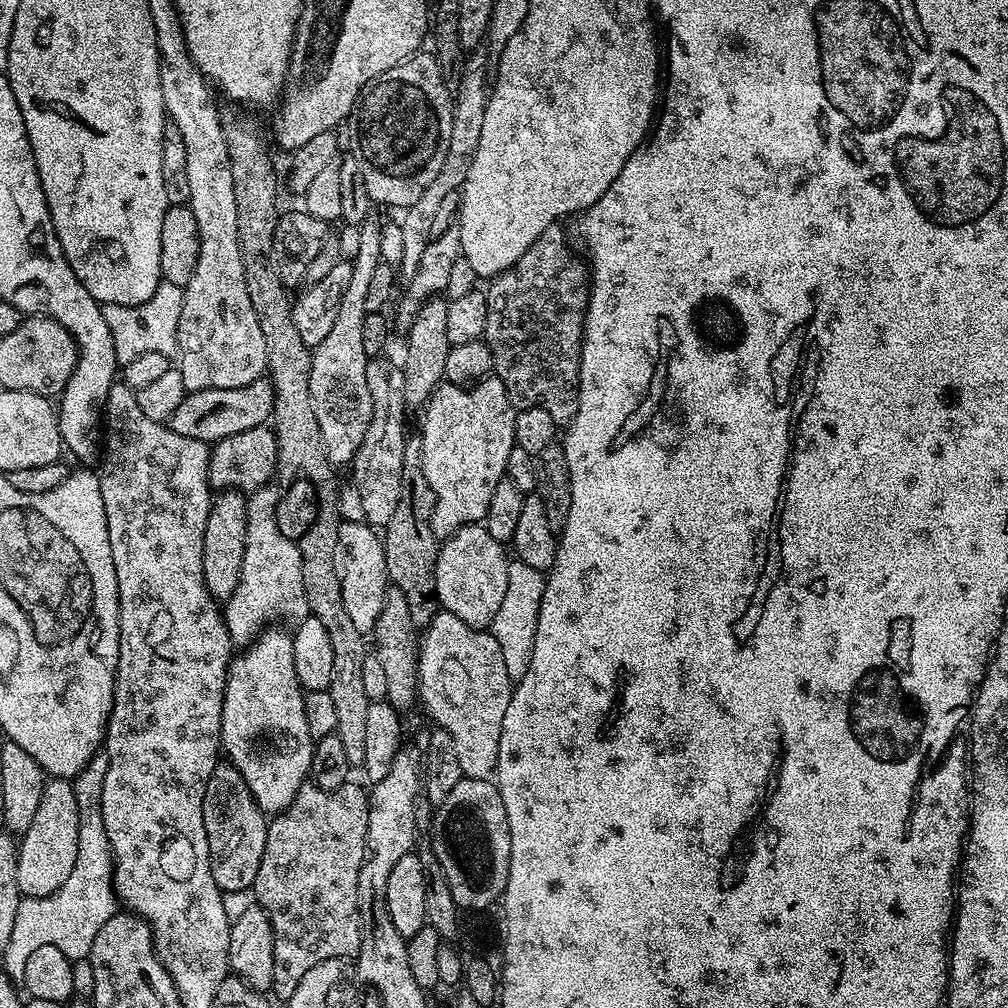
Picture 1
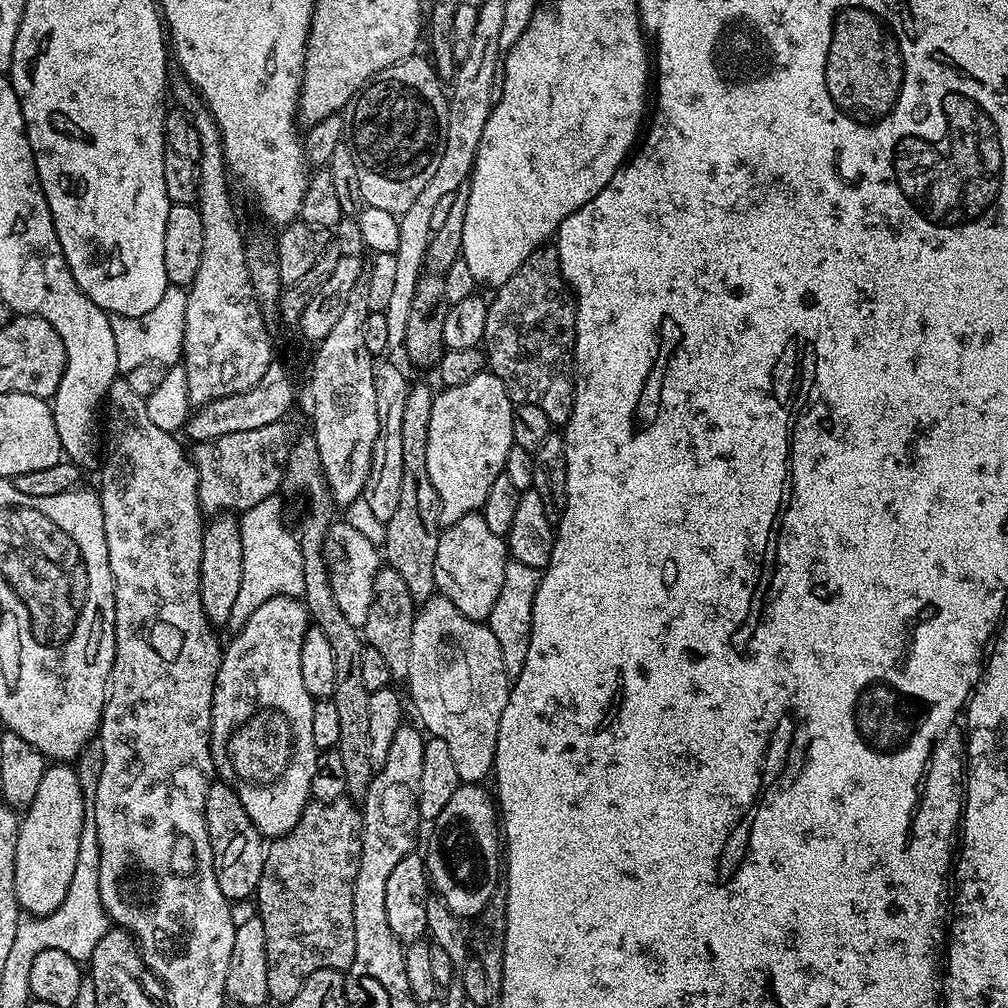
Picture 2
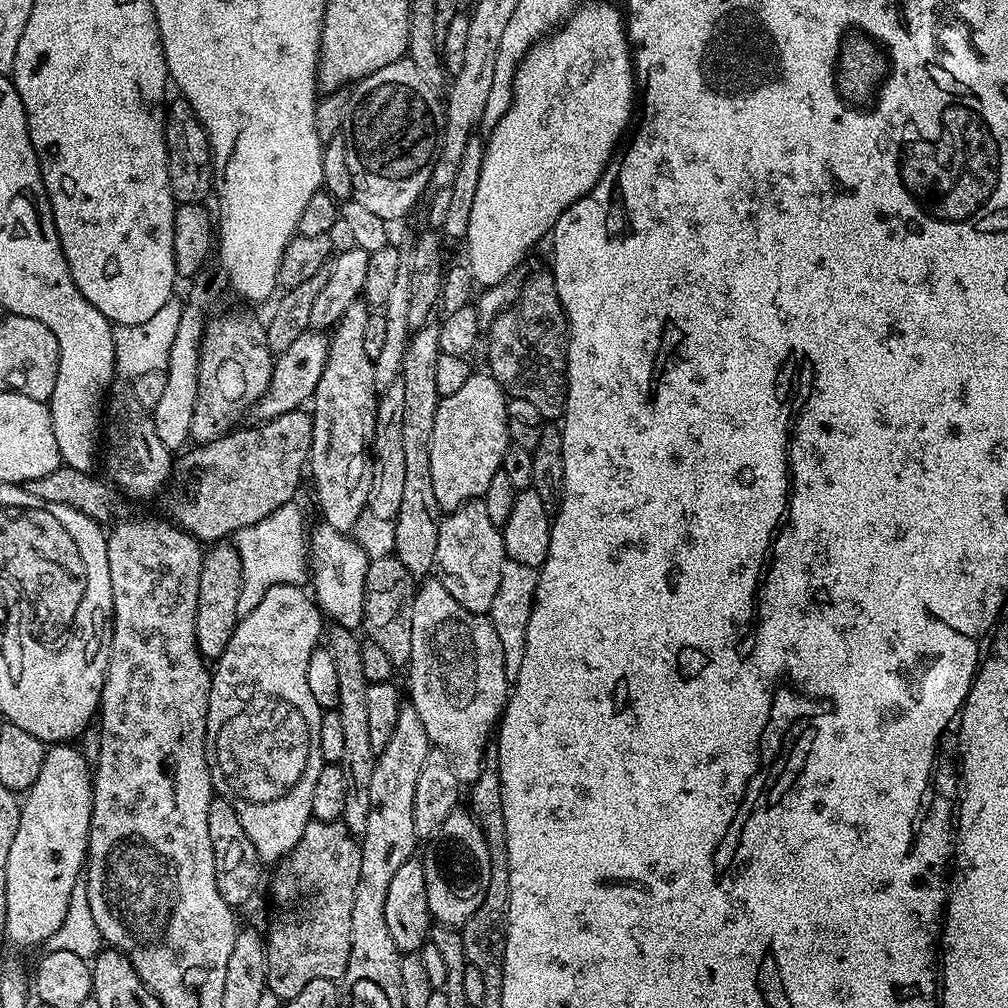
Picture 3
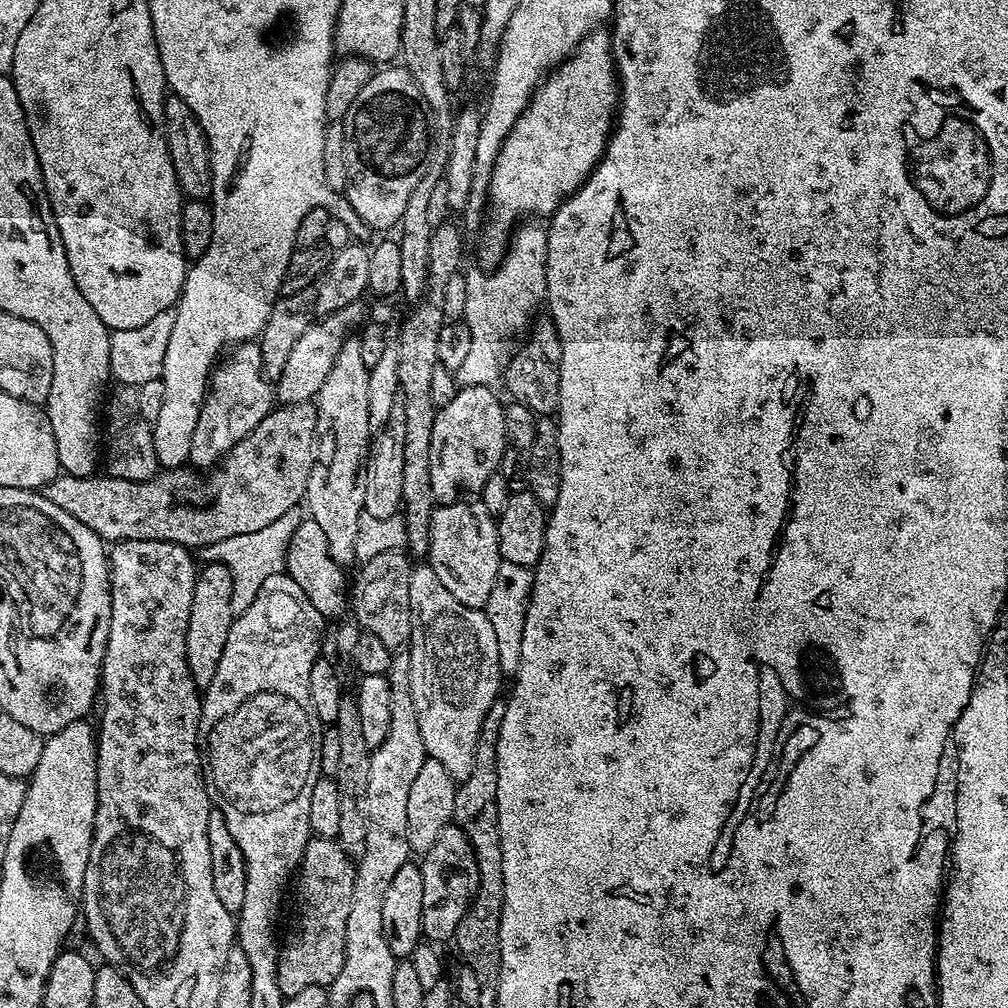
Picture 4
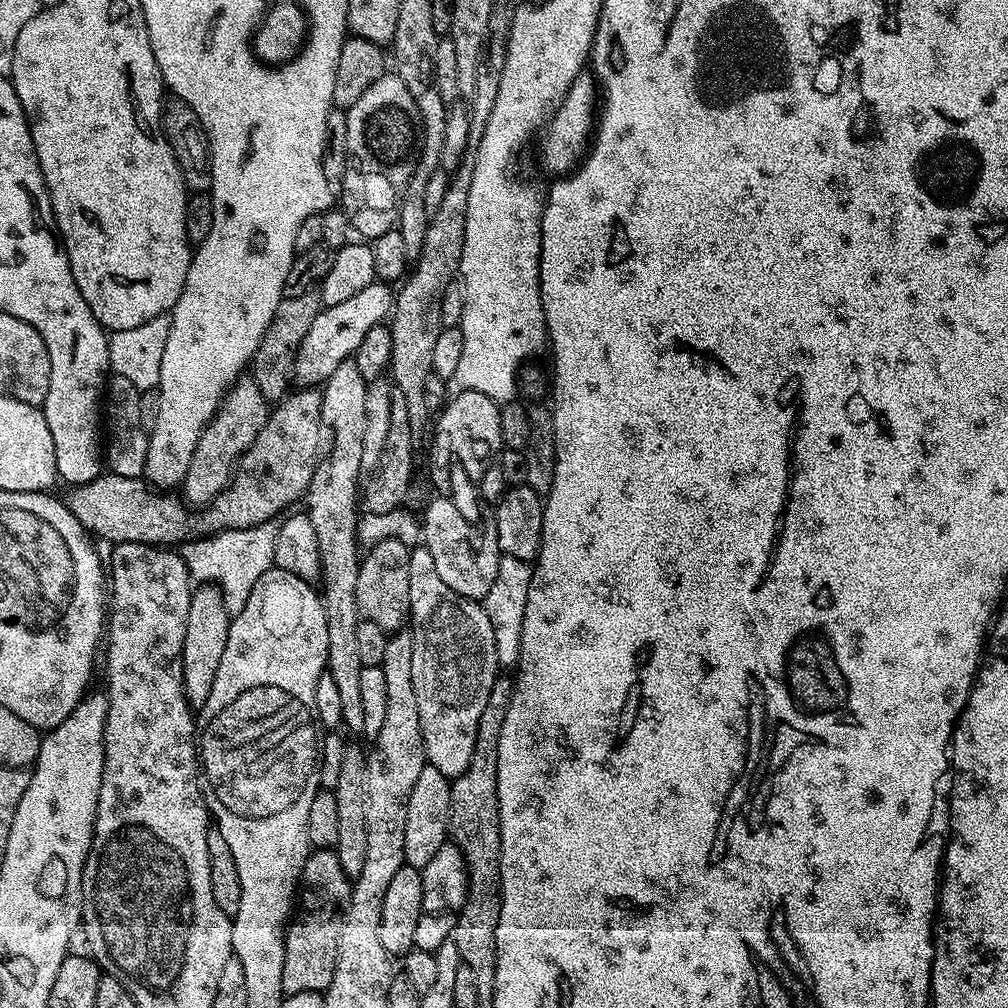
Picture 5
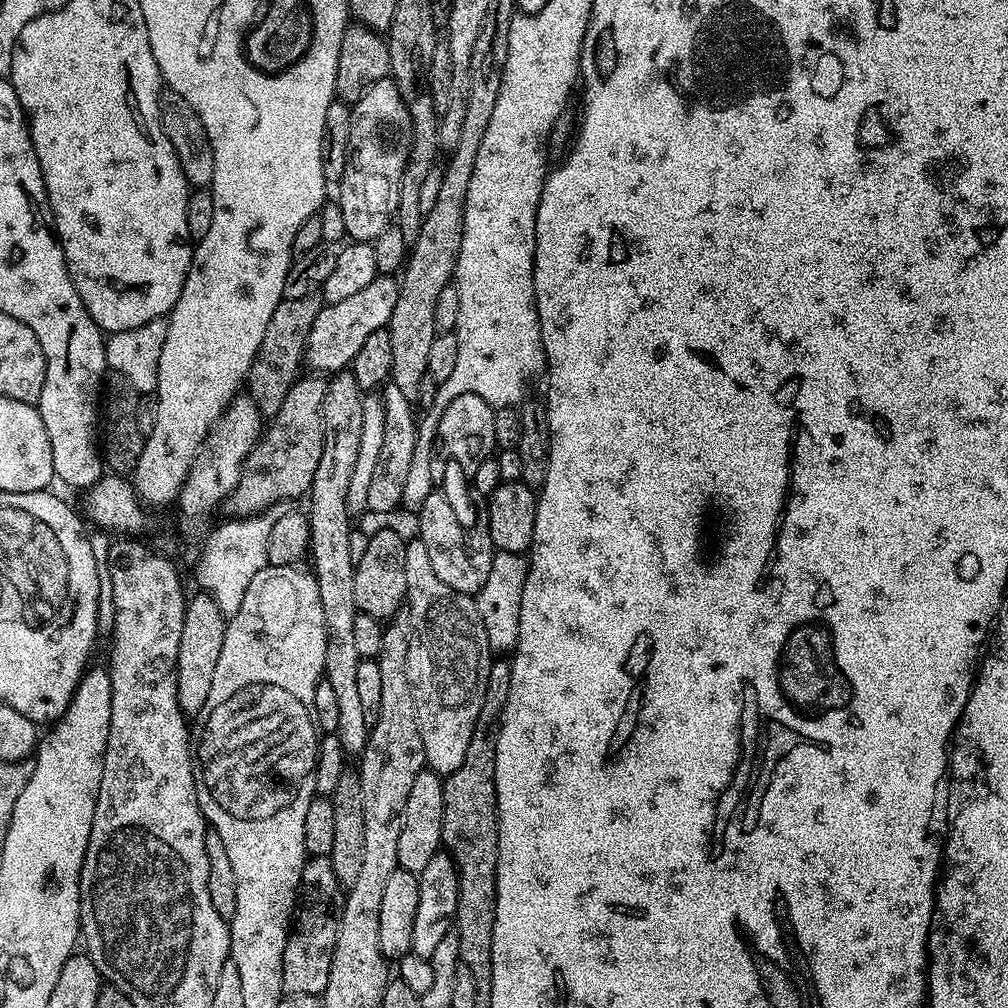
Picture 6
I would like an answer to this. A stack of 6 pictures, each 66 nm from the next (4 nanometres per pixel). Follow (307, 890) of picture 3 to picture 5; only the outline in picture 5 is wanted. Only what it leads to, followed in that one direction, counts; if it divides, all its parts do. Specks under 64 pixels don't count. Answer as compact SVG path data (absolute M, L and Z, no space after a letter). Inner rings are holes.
M332 850L313 851L298 873L298 880L301 884L298 904L304 907L304 912L295 913L284 934L282 990L289 996L303 992L323 993L330 986L336 973L344 912L352 893L352 880L342 870Z

